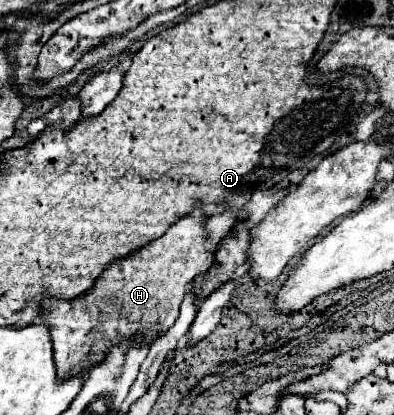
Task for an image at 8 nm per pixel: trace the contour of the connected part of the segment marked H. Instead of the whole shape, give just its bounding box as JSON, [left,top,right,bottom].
[41,203,213,377]

